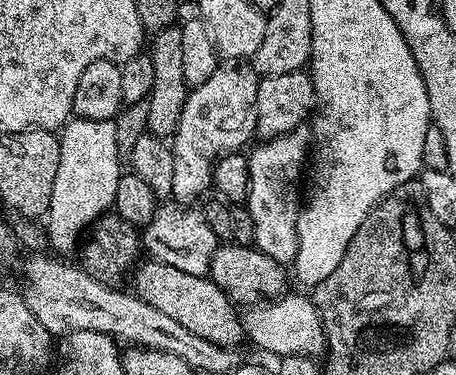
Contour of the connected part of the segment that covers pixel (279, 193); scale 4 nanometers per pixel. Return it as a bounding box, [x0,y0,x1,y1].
[246,124,313,263]

